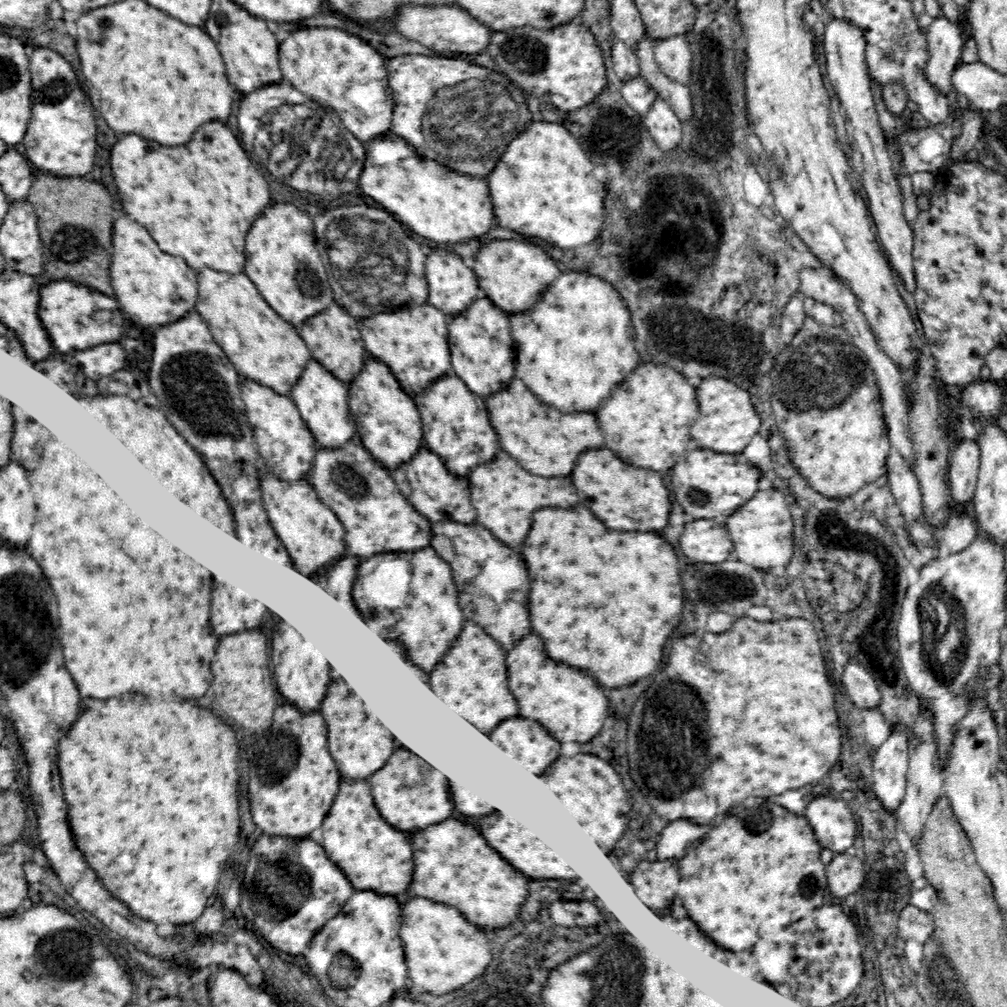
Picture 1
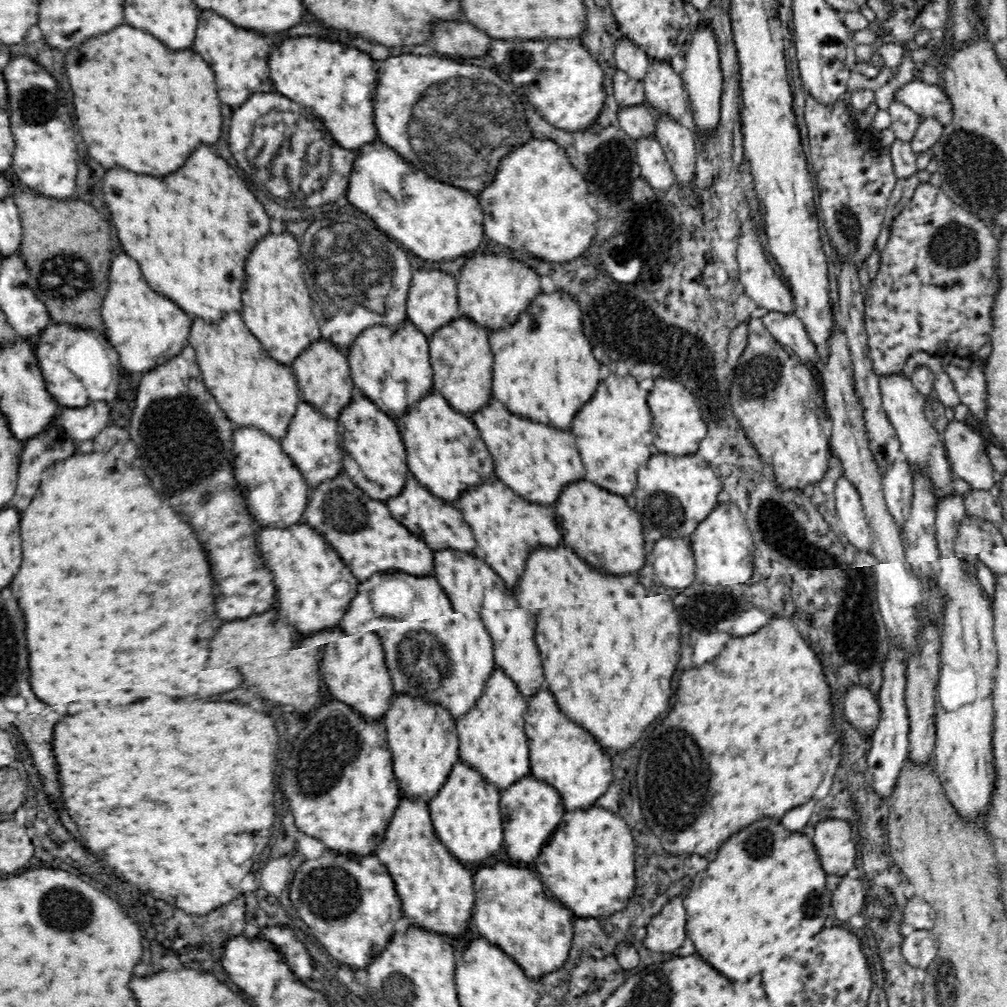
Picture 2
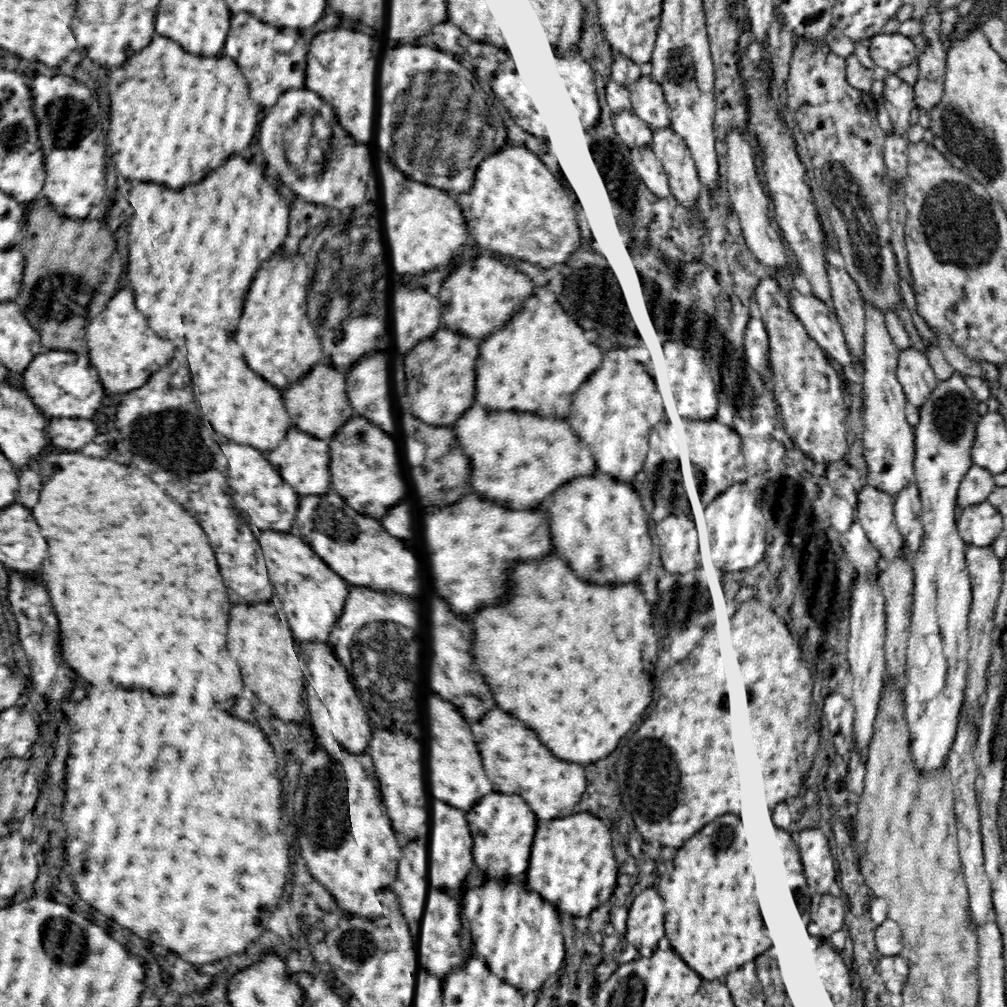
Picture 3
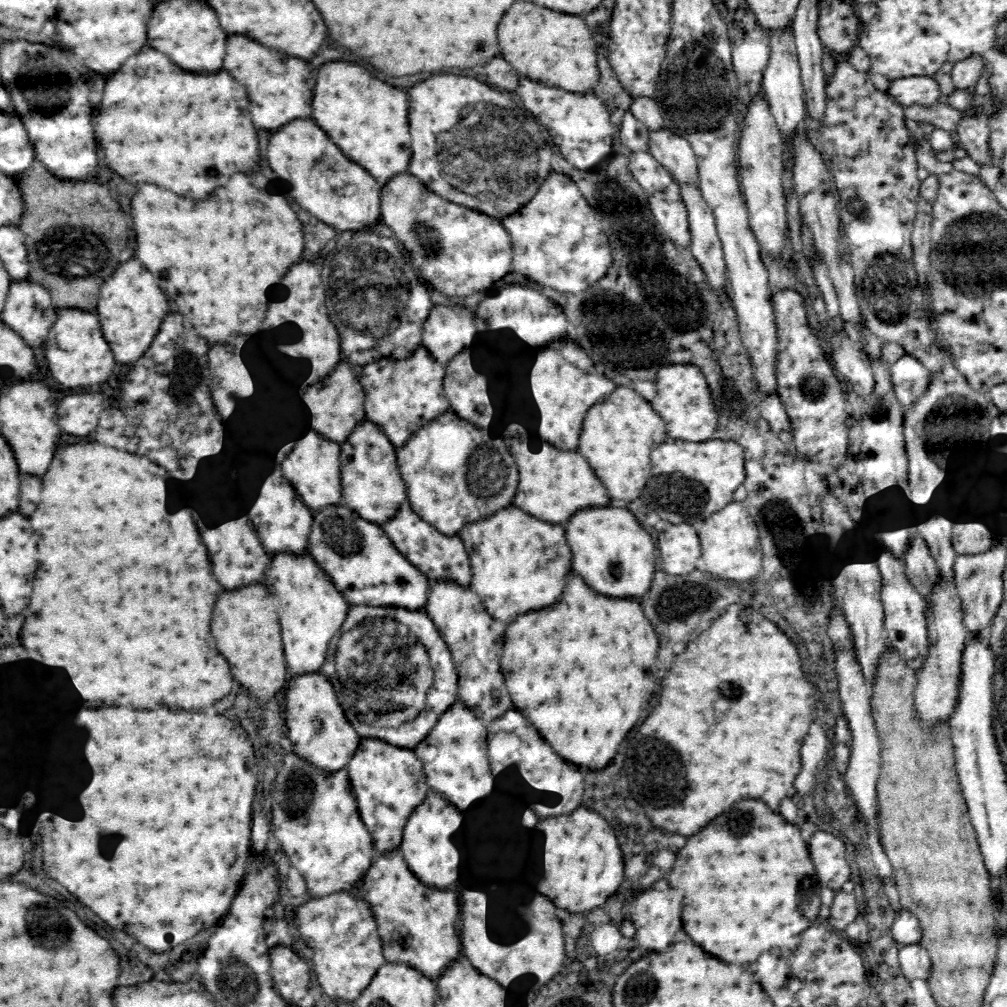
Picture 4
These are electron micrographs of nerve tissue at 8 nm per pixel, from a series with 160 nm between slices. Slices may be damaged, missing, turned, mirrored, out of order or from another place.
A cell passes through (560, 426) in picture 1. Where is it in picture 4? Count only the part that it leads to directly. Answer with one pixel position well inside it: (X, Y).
(554, 485)

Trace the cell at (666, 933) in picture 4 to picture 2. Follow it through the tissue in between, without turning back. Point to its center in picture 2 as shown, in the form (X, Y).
(667, 932)

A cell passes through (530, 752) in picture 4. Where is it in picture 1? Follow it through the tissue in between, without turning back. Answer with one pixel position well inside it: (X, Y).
(565, 699)

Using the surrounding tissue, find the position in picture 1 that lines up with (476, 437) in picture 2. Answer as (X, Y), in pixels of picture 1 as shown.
(495, 432)

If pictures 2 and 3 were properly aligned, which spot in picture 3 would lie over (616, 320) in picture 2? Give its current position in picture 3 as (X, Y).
(611, 293)

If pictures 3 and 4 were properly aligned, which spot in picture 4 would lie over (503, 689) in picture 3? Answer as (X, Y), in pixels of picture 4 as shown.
(520, 673)

